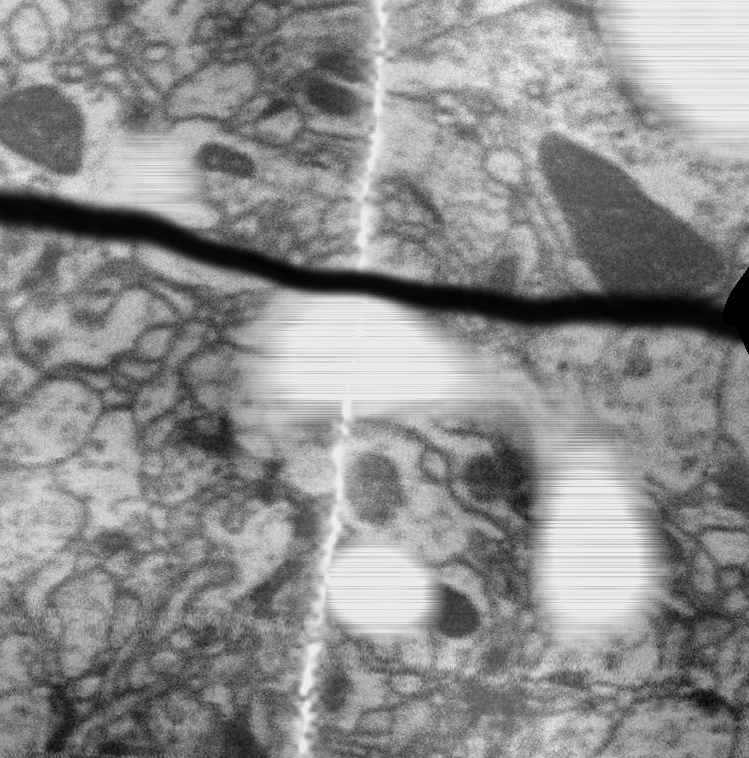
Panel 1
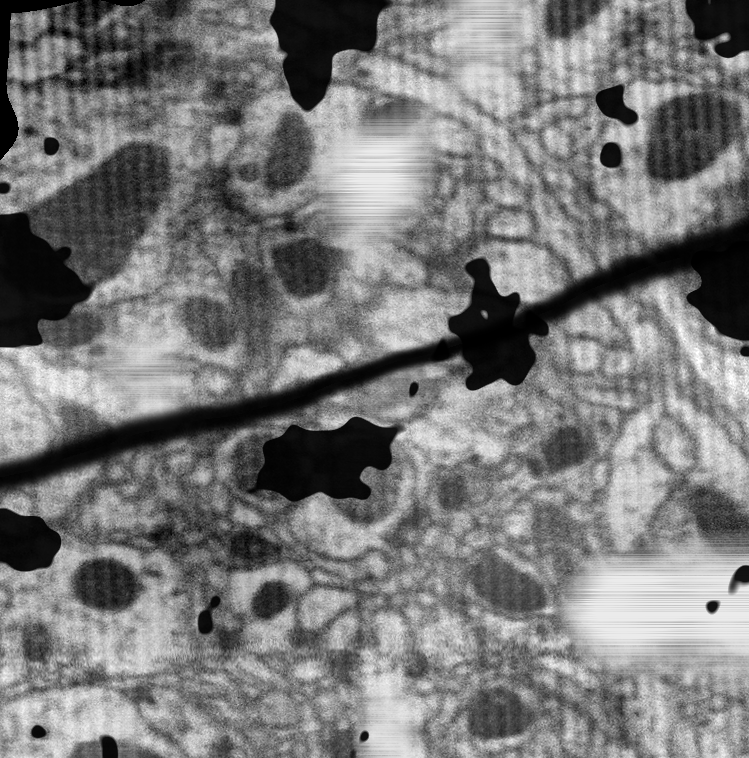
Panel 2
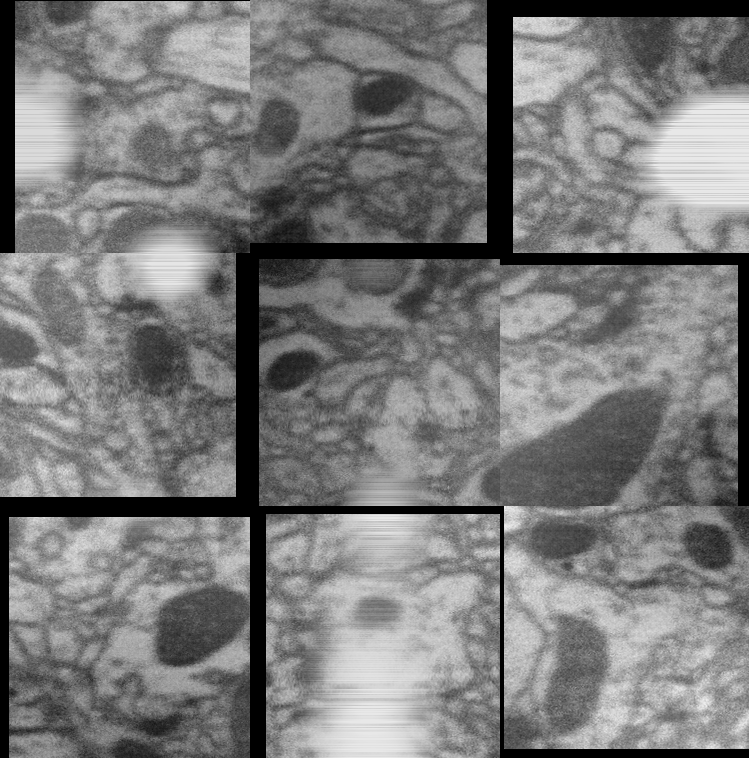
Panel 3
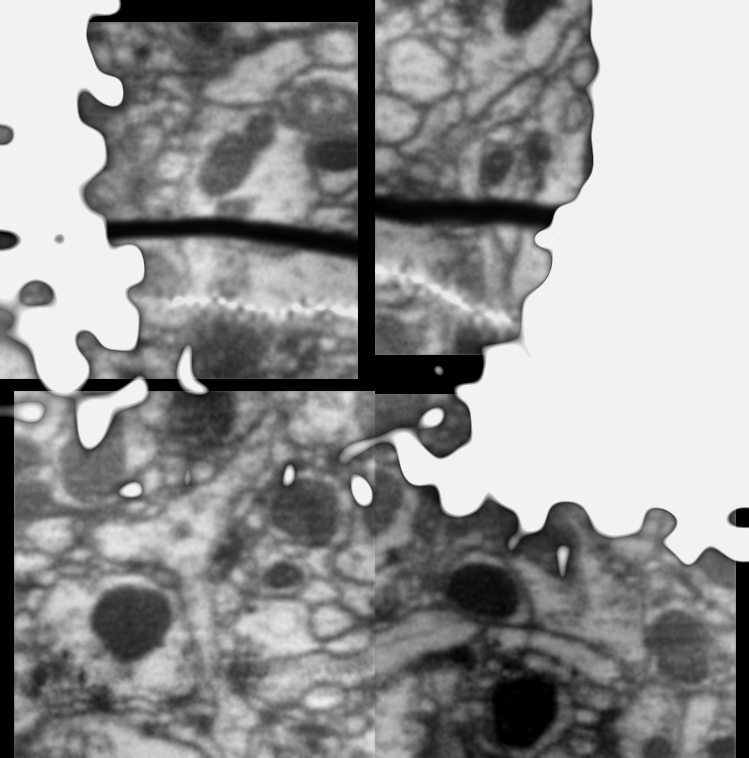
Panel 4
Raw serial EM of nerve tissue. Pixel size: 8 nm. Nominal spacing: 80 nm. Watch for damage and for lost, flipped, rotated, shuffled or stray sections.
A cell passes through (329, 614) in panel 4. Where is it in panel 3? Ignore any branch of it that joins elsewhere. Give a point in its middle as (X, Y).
(335, 384)

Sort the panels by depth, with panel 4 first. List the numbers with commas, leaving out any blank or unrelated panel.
4, 2, 3, 1

